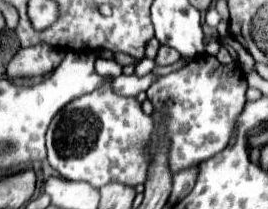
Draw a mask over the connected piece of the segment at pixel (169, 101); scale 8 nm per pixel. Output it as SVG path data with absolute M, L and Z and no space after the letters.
M202 54L202 56L194 58L188 66L152 82L150 100L154 104L156 126L160 124L160 110L162 108L168 110L166 128L168 128L168 136L172 140L172 146L170 146L170 168L172 168L172 172L196 166L196 164L212 158L214 154L222 152L228 146L232 130L236 126L236 118L246 104L246 88L248 88L248 84L246 84L242 68L238 64L234 64L234 62L222 64L222 62L216 60L216 56L208 56L208 54Z

